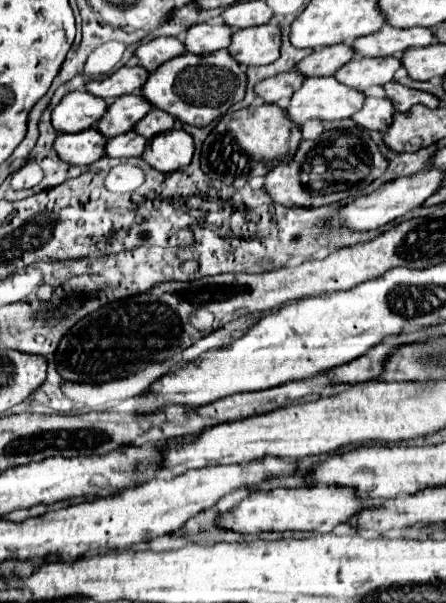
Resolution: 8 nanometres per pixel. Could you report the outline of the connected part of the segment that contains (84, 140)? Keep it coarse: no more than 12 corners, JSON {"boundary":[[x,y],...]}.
{"boundary":[[98,130],[60,134],[58,156],[70,164],[92,164],[104,156]]}

